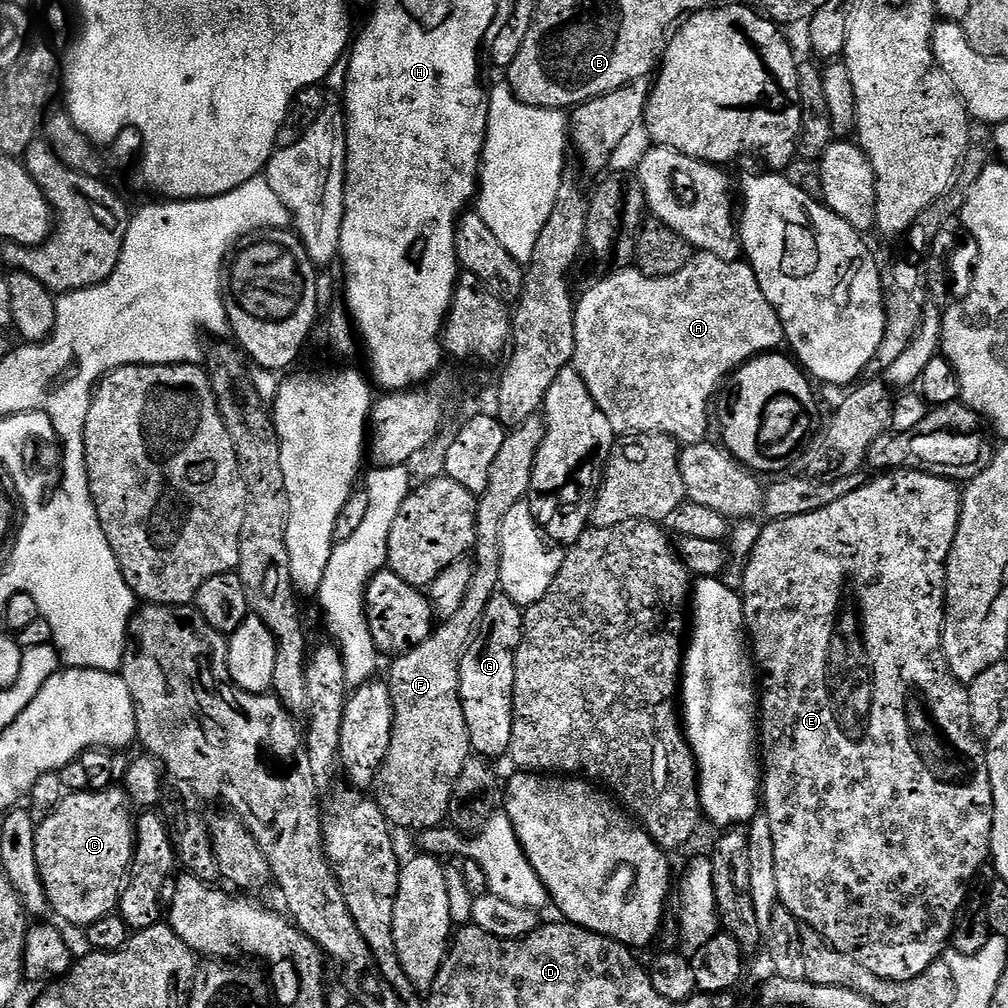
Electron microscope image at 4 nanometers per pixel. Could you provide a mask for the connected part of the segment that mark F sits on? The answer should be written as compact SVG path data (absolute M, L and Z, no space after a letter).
M540 414L526 418L526 422L508 432L502 451L490 469L490 482L476 505L474 563L462 607L454 618L443 621L426 642L391 661L392 673L386 677L386 683L392 692L394 726L390 750L374 781L374 799L389 825L397 829L421 832L441 827L447 821L454 782L473 755L460 700L460 663L480 627L487 604L500 588L502 518L527 497L543 437L544 418Z

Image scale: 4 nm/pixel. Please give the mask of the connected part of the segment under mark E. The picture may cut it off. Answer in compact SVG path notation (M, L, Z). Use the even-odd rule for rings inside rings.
M893 470L876 474L858 490L846 494L846 498L838 498L838 502L830 502L830 506L822 506L822 510L814 510L814 514L798 514L798 518L774 520L763 525L761 537L746 559L744 567L744 582L742 599L744 601L744 622L747 635L750 637L750 648L754 653L755 663L762 673L762 691L758 696L758 732L762 737L762 812L770 822L770 834L774 834L774 870L778 874L778 894L780 904L784 905L790 914L796 916L801 925L812 928L834 950L854 958L854 962L866 966L878 978L886 978L894 982L906 982L918 978L932 963L945 955L944 947L949 947L952 938L952 928L956 924L956 916L965 907L968 896L968 883L980 872L983 864L989 863L992 855L992 811L994 798L990 786L990 770L988 769L988 754L986 744L978 735L978 729L972 722L968 688L948 668L944 657L944 606L946 603L946 569L948 555L958 530L960 521L960 501L962 488L957 481L947 480L929 472L905 472Z

